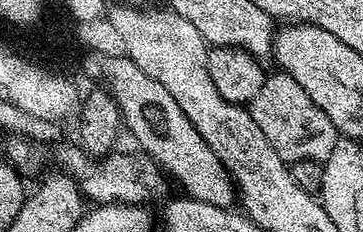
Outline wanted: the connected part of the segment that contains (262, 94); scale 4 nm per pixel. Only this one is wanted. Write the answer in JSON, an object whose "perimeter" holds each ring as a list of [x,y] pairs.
{"perimeter":[[[279,70],[276,73],[276,76],[268,75],[264,79],[261,90],[257,90],[257,94],[251,99],[249,111],[254,122],[257,122],[262,134],[269,140],[269,145],[286,162],[327,161],[337,141],[333,122],[327,117],[325,110],[318,108],[313,98],[309,98],[309,94],[305,94],[305,90],[297,86],[288,72]]]}

